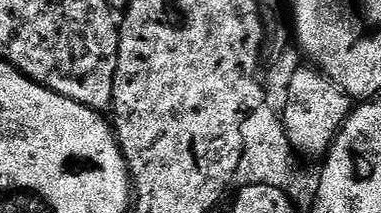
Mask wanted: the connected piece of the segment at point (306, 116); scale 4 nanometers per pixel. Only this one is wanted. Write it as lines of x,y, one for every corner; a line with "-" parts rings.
303,65
292,79
288,88
288,101
281,114
284,131
290,146
301,156
326,156
331,144
339,136
347,118
351,116
353,100
351,96
326,76
316,66

